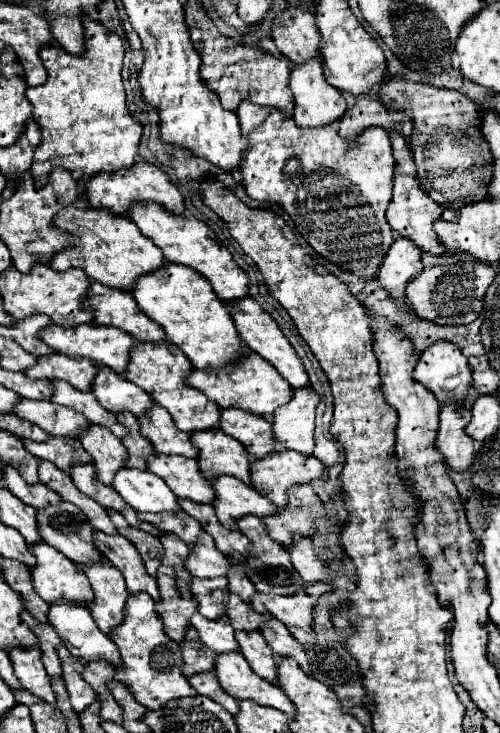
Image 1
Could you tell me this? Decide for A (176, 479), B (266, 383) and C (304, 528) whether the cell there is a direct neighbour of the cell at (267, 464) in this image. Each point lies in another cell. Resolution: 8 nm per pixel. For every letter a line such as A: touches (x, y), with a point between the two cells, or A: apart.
A: apart
B: apart
C: touches (289, 491)

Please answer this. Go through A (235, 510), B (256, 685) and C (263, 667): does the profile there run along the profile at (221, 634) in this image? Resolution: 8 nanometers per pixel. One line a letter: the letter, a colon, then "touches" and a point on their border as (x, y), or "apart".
A: apart
B: touches (226, 652)
C: touches (236, 640)

